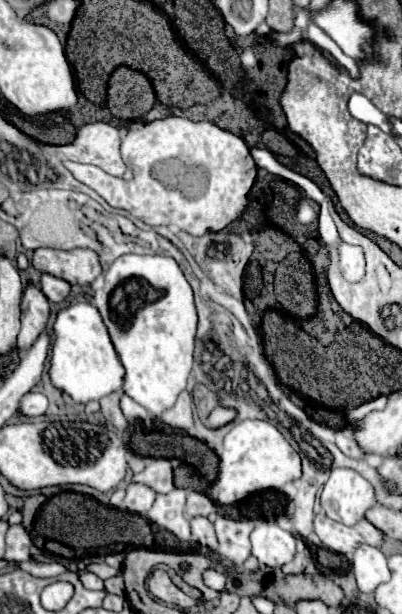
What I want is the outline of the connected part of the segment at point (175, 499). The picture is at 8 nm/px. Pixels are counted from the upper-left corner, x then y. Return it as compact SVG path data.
M174 488L170 494L158 494L146 518L160 528L166 528L180 540L190 540L190 524L184 516L186 492L182 488Z

